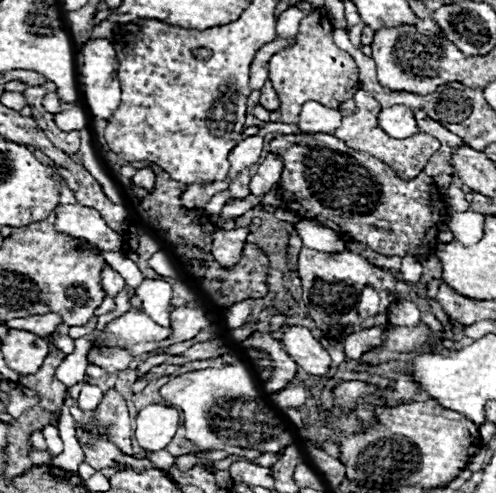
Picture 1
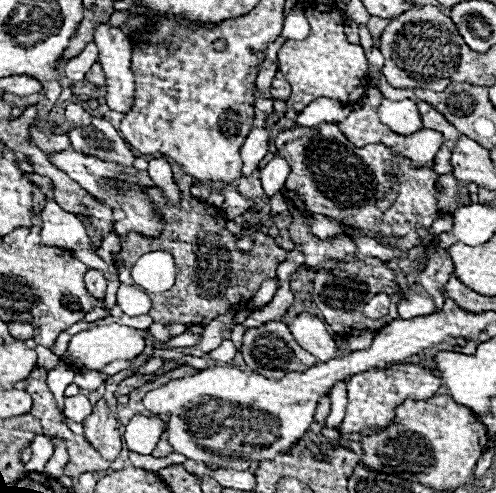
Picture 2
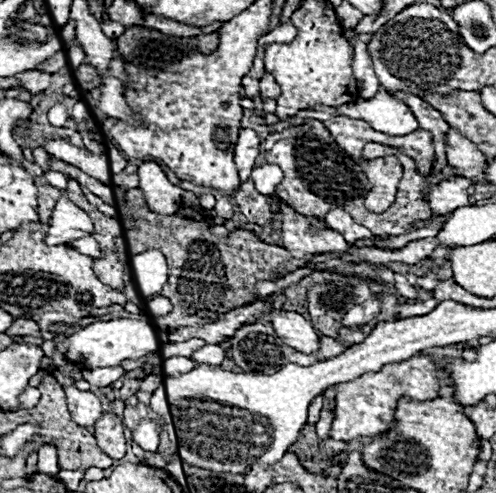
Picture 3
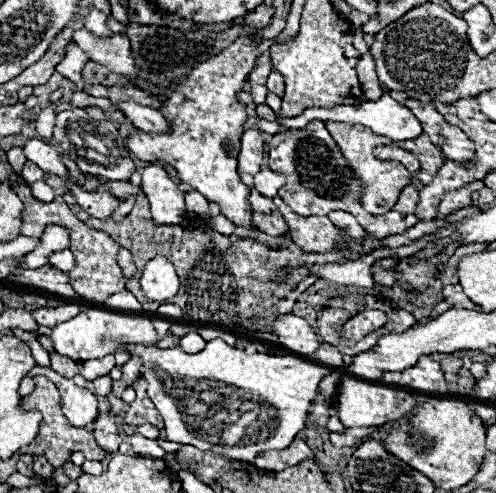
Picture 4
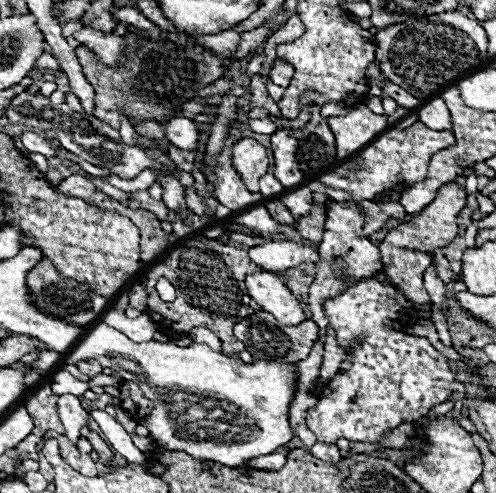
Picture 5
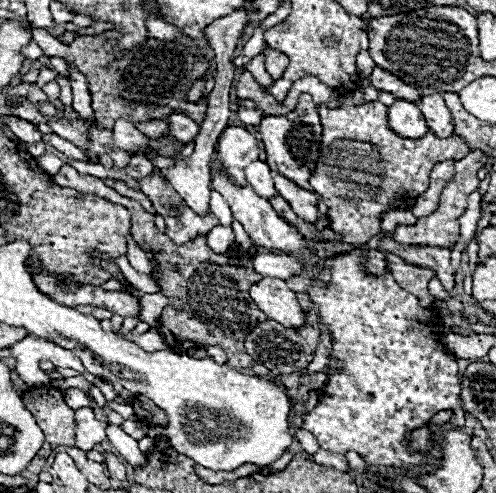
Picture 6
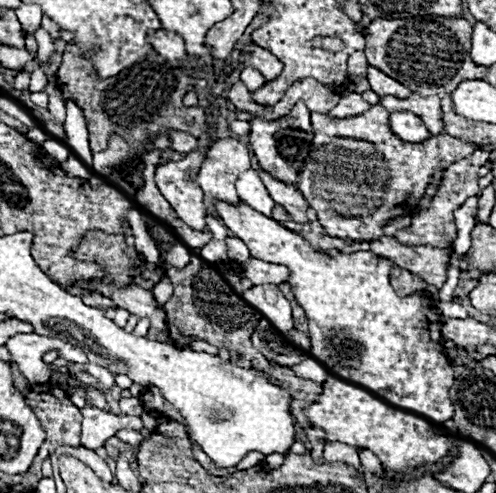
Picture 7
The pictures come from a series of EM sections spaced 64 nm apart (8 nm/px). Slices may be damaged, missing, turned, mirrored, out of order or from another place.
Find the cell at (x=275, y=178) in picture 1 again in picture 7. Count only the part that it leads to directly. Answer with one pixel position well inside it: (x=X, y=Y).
(x=250, y=189)

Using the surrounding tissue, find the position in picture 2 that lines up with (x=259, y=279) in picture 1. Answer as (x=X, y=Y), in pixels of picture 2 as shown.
(x=274, y=272)

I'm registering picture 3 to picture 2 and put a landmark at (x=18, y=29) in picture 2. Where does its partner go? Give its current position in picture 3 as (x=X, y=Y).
(x=29, y=25)

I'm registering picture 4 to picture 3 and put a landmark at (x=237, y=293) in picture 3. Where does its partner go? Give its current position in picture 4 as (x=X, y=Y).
(x=245, y=301)

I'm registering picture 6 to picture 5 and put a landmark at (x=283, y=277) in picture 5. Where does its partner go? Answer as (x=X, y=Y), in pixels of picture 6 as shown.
(x=290, y=286)

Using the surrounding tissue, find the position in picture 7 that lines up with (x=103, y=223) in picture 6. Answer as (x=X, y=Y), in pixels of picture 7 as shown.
(x=110, y=213)

